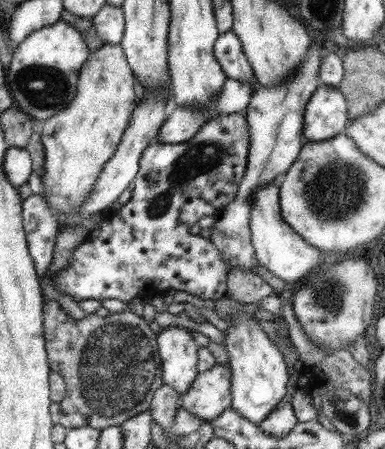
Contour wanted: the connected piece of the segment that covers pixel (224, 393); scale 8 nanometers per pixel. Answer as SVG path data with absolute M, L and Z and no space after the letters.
M220 365L198 372L191 387L179 399L179 407L204 422L216 419L231 405L229 372Z

